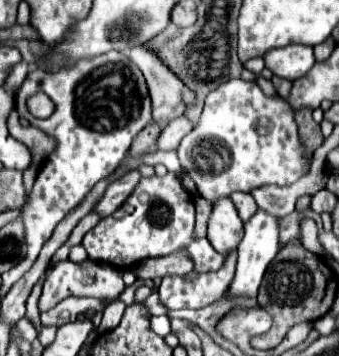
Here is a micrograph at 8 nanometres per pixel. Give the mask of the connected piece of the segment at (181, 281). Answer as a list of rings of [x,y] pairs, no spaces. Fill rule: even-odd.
[[[237,251],[229,253],[225,259],[223,269],[217,273],[203,273],[203,275],[185,275],[185,277],[163,277],[158,287],[158,295],[161,303],[168,310],[201,309],[215,301],[219,301],[225,295],[225,289],[229,287],[229,281],[235,273],[235,261]]]

